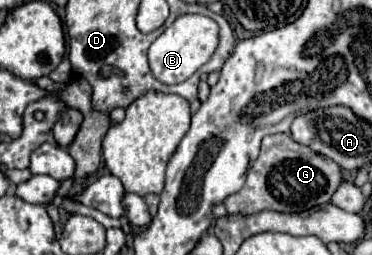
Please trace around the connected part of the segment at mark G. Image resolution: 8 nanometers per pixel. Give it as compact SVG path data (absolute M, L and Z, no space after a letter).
M281 141L273 143L275 145L263 145L257 161L247 171L247 181L243 189L223 201L227 211L237 215L255 215L261 211L303 213L317 205L331 203L333 193L343 181L341 167L315 151L291 151Z

